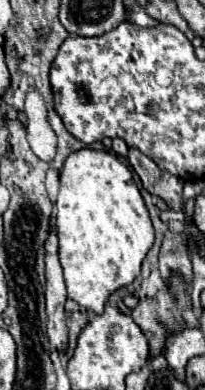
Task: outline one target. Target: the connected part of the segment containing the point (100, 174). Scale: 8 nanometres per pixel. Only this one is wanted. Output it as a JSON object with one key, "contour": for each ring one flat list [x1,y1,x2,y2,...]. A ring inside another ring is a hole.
{"contour":[[81,149,67,157,61,171,61,189,55,203,57,237,59,237,59,261,65,275,67,297,79,303,79,307,103,313,113,291,127,287,141,273,141,263,153,245,153,225,145,201,133,183,129,169,111,151]]}

